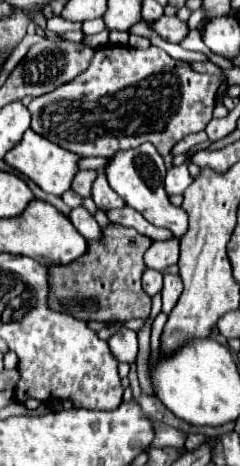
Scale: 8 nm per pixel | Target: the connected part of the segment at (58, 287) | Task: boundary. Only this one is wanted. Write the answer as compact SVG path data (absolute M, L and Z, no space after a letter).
M110 225L104 229L102 241L90 241L88 253L82 261L64 267L50 267L50 307L72 313L78 319L88 319L88 307L100 307L102 321L130 321L146 319L150 315L150 297L142 291L140 277L146 269L142 257L152 239L140 235L136 229Z

